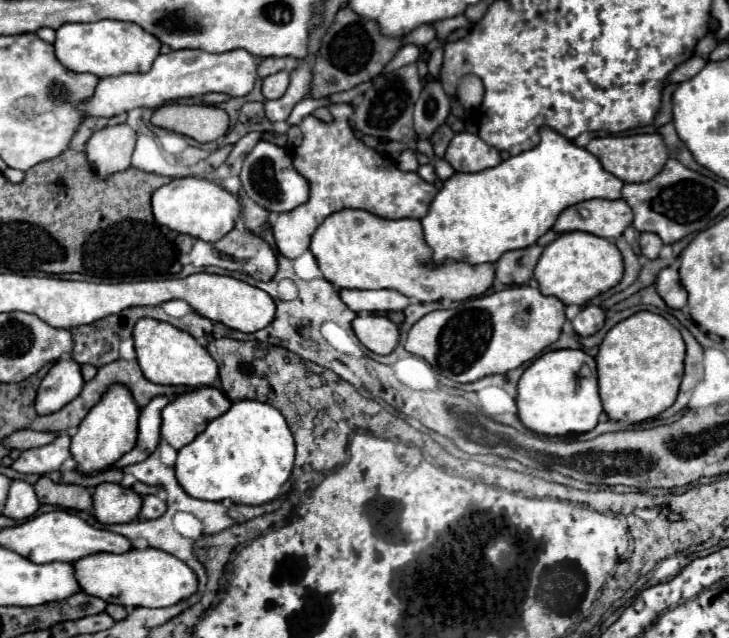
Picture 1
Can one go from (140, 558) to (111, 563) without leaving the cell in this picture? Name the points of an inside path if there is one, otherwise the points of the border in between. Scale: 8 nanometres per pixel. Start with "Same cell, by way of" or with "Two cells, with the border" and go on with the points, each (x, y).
Same cell, by way of (139, 556)

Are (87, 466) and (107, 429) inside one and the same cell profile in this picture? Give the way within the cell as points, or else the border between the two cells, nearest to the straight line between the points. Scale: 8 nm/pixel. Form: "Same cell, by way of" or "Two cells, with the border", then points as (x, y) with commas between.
Same cell, by way of (91, 454)

